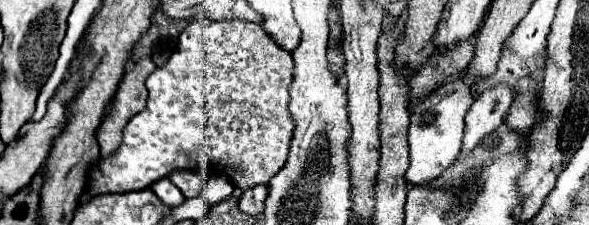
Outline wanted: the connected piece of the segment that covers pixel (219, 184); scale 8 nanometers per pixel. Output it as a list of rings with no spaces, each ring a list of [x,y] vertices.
[[[215,174],[215,176],[209,176],[205,190],[203,190],[203,198],[211,206],[211,204],[217,204],[217,202],[225,200],[227,196],[231,196],[233,190],[235,190],[235,186],[233,186],[231,180],[227,180],[227,176]]]

